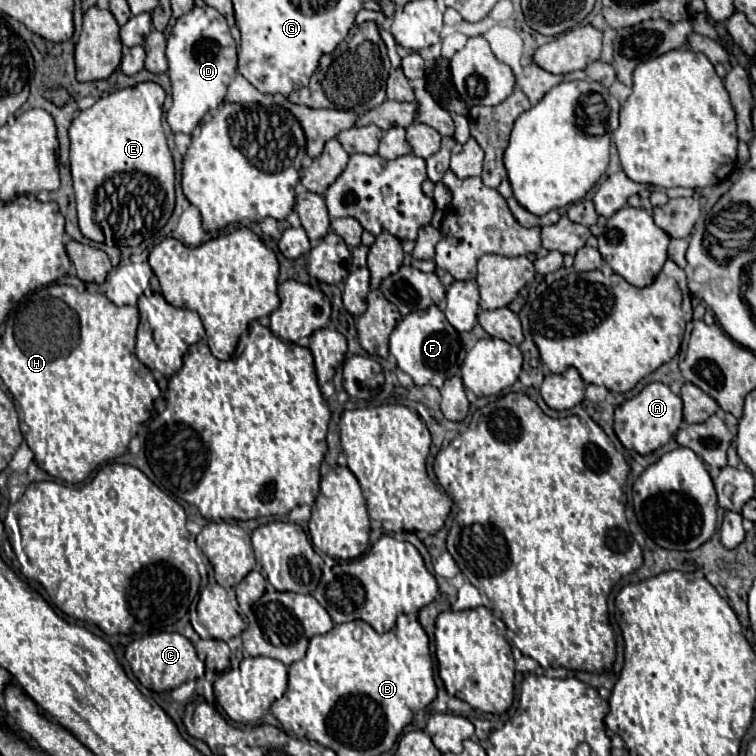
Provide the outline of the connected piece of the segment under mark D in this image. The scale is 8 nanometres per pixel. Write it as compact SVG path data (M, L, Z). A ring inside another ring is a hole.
M206 5L194 7L190 13L182 15L168 39L166 57L172 83L172 107L166 121L174 133L192 133L204 113L224 101L226 87L236 77L236 43L222 13Z

